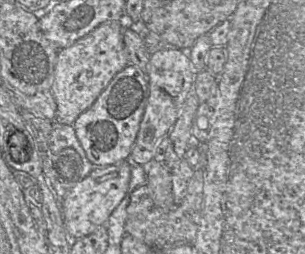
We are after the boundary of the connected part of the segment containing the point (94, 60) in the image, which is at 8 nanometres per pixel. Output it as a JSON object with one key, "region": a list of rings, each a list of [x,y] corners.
{"region":[[[107,22],[59,50],[52,93],[57,104],[55,125],[72,125],[86,111],[107,87],[114,76],[129,64],[123,40],[124,22]]]}

